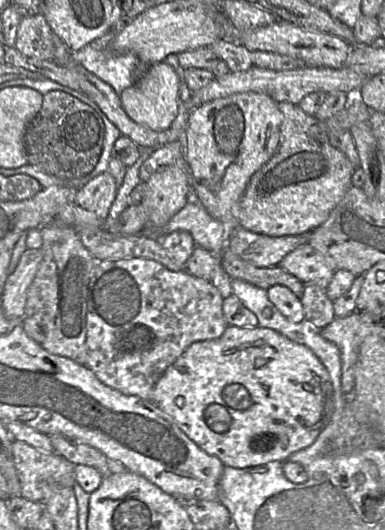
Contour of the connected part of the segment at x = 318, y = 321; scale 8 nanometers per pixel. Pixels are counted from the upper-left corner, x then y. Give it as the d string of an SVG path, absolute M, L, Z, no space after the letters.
M305 285L300 301L303 306L304 320L318 330L334 320L333 302L327 297L326 289L316 285Z

